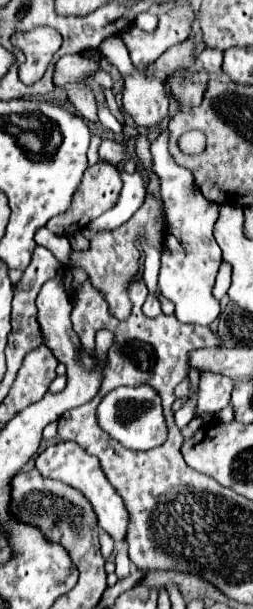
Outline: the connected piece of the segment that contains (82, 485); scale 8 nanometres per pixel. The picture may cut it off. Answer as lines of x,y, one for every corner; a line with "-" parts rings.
61,441
57,445
47,447
39,457
37,457
37,471
47,477
47,479
59,479
67,485
73,485
75,489
79,489
93,505
97,517
99,517
99,527
109,533
113,537
113,541
121,543
127,535
127,525
129,525
129,513
127,507
123,503
123,499
119,497
119,493
115,491
115,487
107,481
101,463
95,455
85,453
75,441

